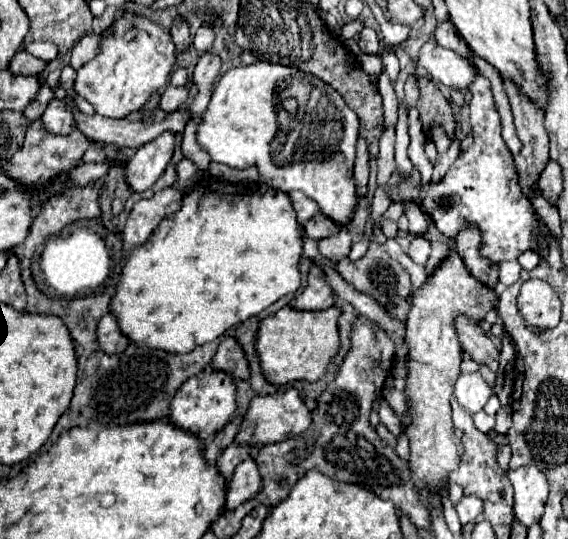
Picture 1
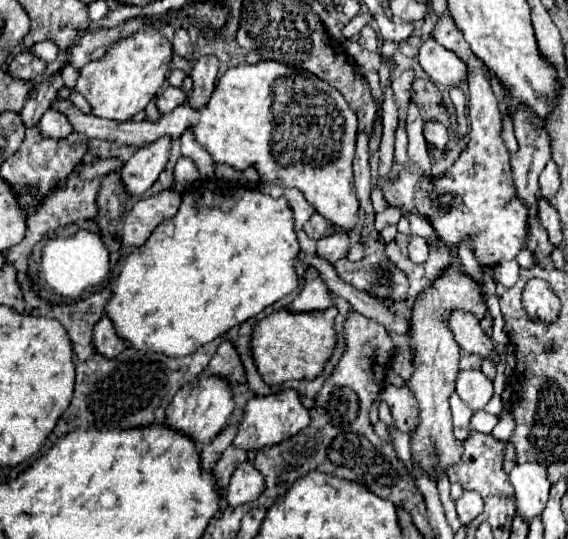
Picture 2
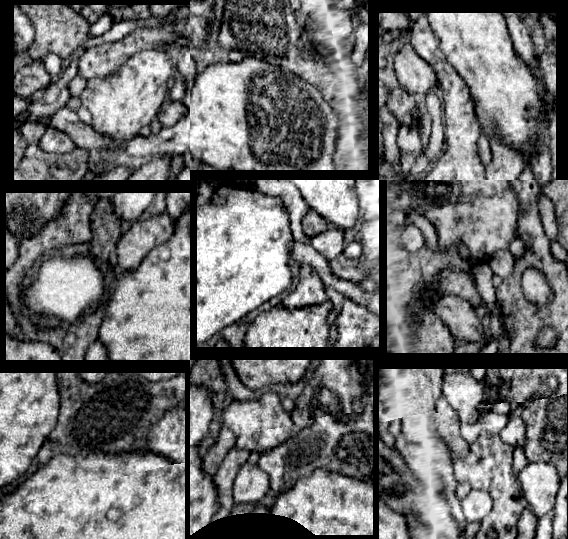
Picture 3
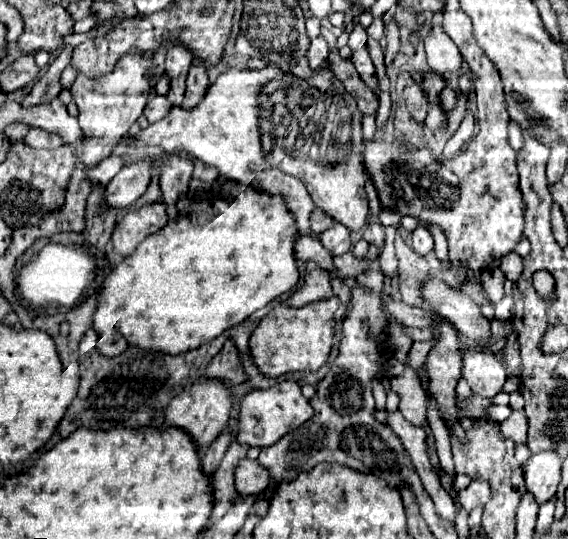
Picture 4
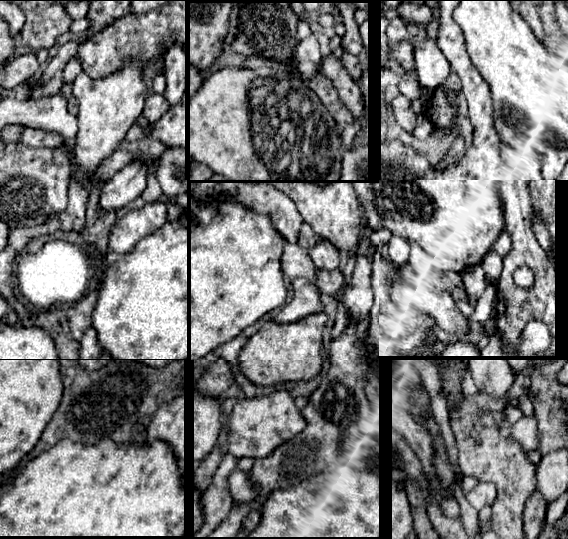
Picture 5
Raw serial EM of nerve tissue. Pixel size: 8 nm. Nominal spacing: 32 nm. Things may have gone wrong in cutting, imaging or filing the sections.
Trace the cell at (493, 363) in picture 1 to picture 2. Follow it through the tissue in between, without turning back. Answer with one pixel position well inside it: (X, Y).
(467, 333)

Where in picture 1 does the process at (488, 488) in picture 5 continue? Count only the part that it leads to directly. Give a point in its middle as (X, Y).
(471, 506)

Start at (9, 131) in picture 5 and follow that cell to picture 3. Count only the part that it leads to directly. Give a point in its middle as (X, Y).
(31, 132)

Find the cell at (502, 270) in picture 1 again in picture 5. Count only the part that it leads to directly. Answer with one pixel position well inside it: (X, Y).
(493, 264)

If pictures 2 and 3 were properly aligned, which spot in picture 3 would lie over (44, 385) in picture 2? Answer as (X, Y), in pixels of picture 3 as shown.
(30, 406)

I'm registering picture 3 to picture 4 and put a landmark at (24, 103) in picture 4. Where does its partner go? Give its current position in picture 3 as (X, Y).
(35, 108)

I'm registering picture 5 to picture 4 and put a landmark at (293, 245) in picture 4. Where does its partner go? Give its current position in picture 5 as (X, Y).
(284, 261)

